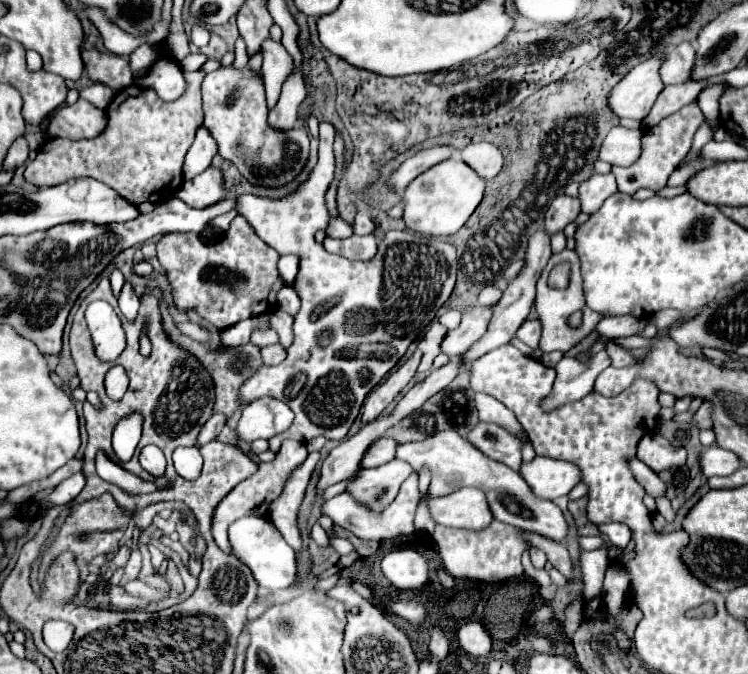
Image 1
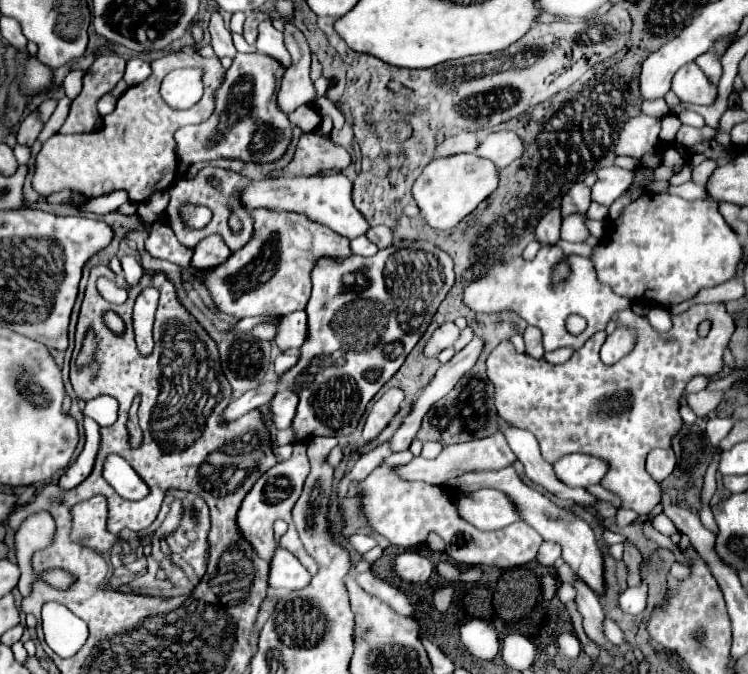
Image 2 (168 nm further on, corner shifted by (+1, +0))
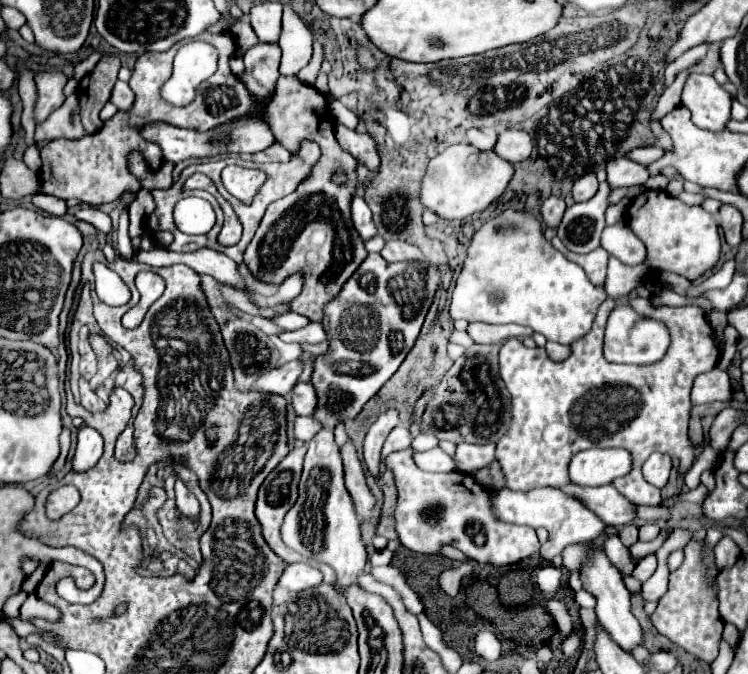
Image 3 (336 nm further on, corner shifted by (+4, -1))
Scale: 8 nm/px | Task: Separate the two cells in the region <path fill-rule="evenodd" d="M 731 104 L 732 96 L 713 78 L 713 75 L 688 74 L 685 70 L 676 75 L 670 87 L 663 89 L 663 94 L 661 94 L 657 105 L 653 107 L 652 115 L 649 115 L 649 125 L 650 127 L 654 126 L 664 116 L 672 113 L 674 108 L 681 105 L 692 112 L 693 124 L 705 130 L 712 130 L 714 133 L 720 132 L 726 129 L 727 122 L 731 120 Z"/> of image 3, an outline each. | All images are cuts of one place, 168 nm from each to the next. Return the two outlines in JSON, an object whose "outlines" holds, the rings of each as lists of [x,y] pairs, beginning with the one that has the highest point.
{"outlines":[[[[687,71],[680,72],[676,75],[674,82],[668,88],[663,89],[657,105],[653,107],[652,115],[649,115],[650,127],[658,121],[661,121],[664,116],[672,113],[674,108],[681,105],[681,90],[683,90],[685,79],[688,77]]],[[[691,73],[681,90],[681,106],[691,113],[696,126],[712,132],[725,130],[731,120],[732,96],[713,75]]]]}

